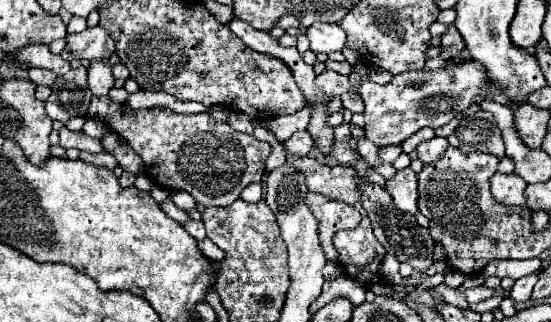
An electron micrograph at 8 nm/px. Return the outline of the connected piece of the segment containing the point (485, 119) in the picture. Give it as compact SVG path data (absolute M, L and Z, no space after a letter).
M476 112L472 116L462 118L460 126L452 136L448 136L450 146L472 154L486 152L498 158L504 158L504 140L500 136L500 128L496 128L494 116L490 112Z

